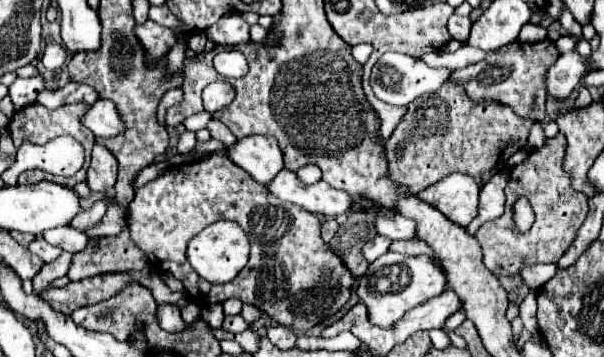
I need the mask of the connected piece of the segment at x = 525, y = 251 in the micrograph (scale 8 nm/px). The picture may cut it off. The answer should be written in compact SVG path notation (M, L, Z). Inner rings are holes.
M558 132L554 138L546 140L546 146L542 150L532 152L524 164L510 170L504 214L488 224L482 224L476 232L476 240L480 242L484 252L484 264L490 272L506 276L520 272L520 268L526 268L526 264L558 262L570 246L570 242L574 240L576 230L582 226L586 218L588 198L572 188L570 176L564 170L564 148L566 138ZM518 196L526 196L536 214L532 228L524 234L520 234L512 222L512 204Z

